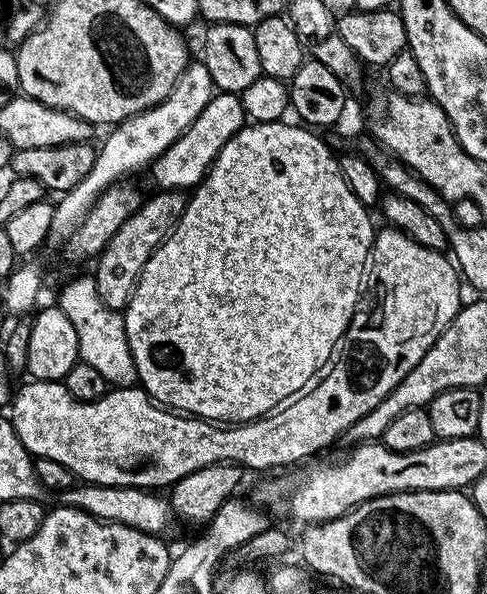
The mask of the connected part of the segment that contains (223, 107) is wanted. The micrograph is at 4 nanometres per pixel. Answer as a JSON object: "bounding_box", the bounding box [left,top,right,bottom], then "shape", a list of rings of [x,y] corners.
{"bounding_box":[149,93,245,191],"shape":[[[216,93],[205,104],[201,116],[189,124],[189,128],[167,149],[160,158],[156,158],[149,167],[154,184],[161,190],[190,191],[199,185],[207,176],[221,148],[245,125],[243,99],[237,94]]]}

